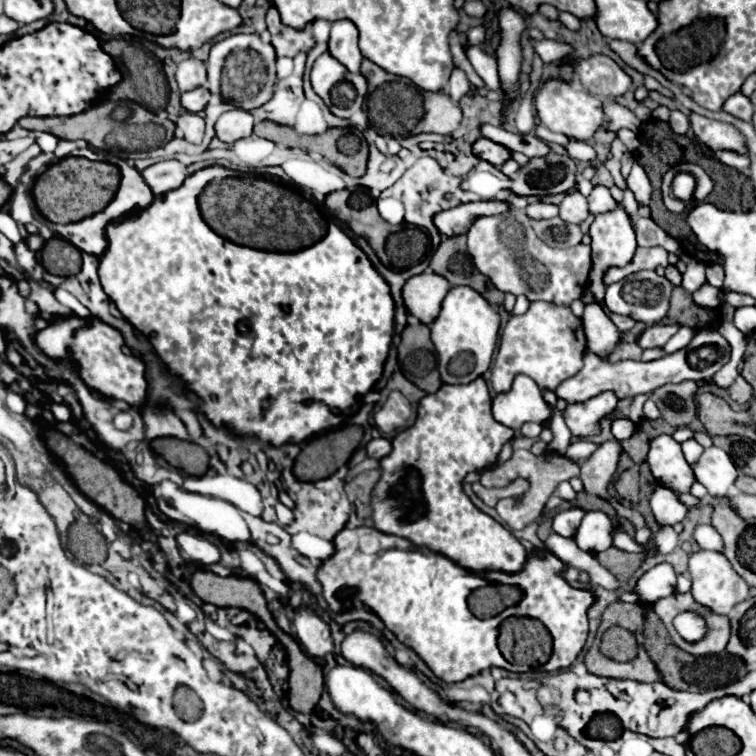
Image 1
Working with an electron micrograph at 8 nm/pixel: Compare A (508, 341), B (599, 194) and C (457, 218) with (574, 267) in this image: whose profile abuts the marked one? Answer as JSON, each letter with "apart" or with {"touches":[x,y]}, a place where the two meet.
{"A":{"touches":[549,302]},"B":"apart","C":{"touches":[486,215]}}

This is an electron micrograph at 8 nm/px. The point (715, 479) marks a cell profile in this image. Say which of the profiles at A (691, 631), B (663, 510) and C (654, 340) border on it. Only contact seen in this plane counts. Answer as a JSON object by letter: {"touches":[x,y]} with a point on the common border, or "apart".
{"A":"apart","B":"apart","C":"apart"}

